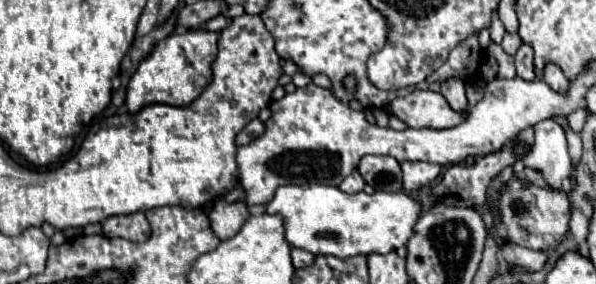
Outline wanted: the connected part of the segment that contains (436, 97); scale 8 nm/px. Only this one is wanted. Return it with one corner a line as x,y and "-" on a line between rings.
414,90
388,102
386,112
400,118
408,128
452,128
464,122
466,114
454,112
442,94
430,90

